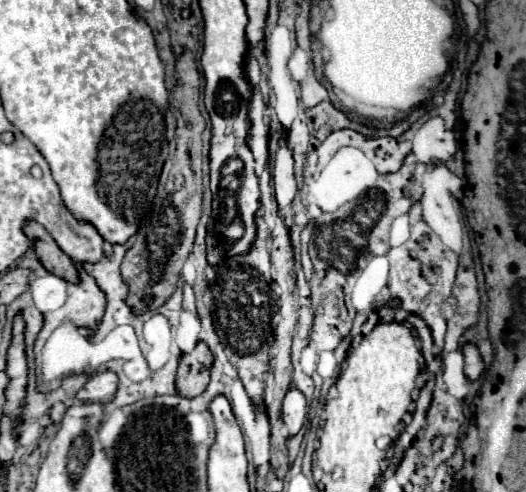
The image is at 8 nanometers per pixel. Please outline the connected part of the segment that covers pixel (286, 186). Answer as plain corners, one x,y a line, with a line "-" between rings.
280,130
280,142
278,152
274,160
274,188
276,188
276,200
278,200
278,216
284,220
286,226
292,224
292,202
296,194
296,180
292,170
292,150
288,148
286,134

